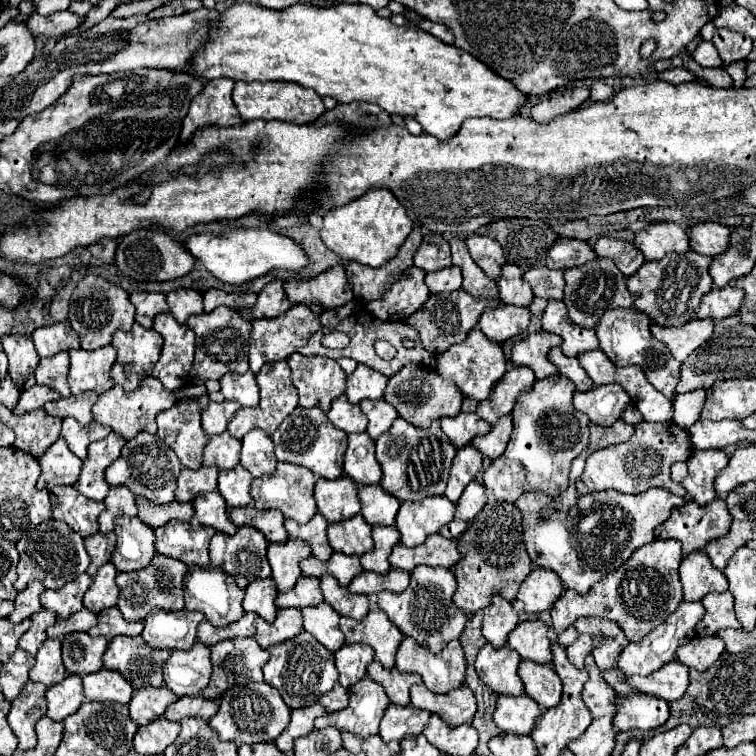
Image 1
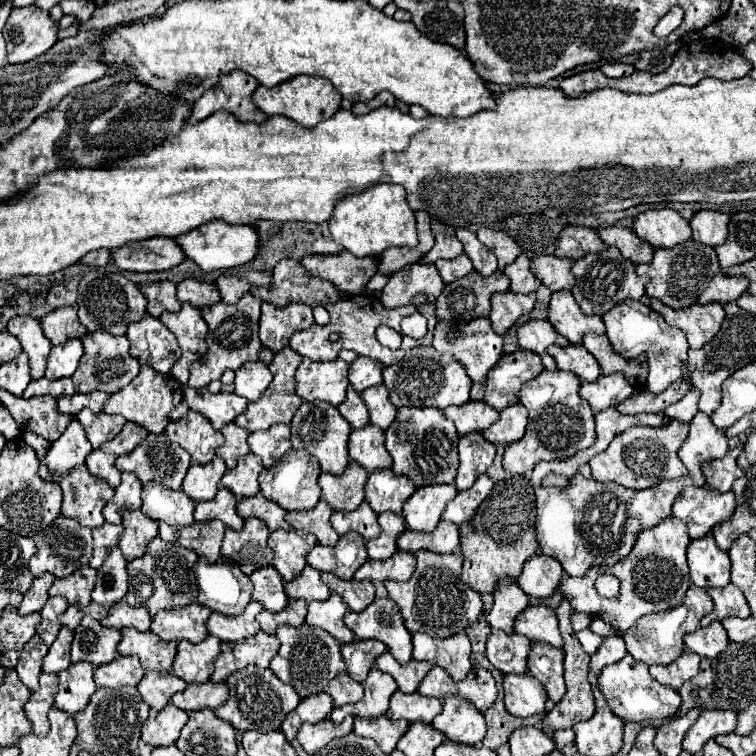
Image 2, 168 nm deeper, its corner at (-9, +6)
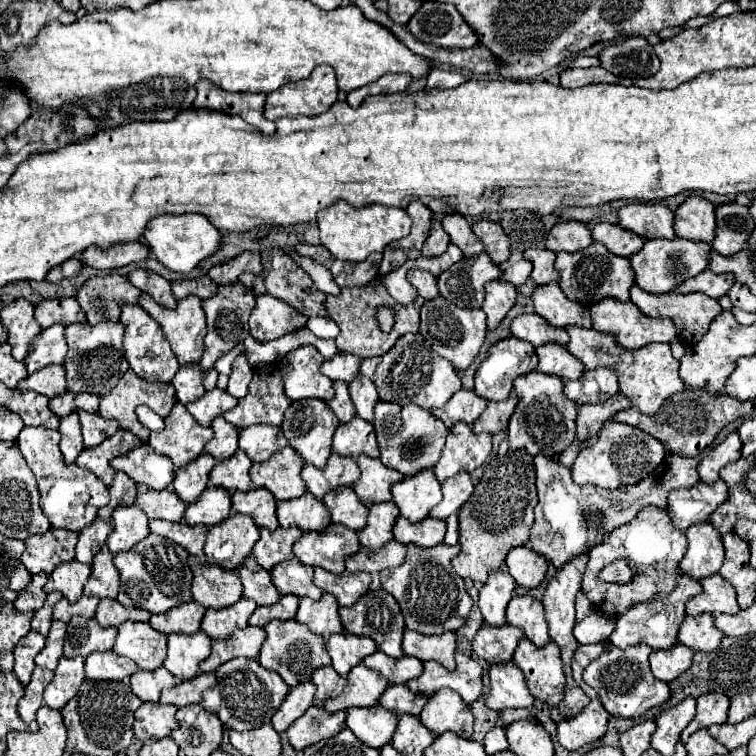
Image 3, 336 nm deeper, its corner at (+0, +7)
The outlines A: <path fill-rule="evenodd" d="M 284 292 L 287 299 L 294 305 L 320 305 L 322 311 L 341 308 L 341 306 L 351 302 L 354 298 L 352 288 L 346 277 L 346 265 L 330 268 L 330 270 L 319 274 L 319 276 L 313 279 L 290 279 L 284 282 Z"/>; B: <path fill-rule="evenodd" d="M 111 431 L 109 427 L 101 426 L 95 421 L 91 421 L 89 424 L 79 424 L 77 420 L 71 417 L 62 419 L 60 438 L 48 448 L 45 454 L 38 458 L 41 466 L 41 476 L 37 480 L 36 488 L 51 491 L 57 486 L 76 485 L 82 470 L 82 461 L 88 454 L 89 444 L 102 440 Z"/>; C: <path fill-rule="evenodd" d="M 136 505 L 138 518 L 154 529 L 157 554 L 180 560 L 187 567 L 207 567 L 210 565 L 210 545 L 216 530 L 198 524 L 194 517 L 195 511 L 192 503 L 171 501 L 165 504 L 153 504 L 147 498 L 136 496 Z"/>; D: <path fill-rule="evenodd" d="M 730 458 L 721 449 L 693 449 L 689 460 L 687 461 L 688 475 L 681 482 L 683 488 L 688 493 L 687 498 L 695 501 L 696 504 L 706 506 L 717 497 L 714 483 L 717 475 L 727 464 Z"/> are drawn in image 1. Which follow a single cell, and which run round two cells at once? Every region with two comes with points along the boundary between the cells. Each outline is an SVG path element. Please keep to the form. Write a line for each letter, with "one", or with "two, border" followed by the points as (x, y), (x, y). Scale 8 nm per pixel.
A: one
B: two, border (60, 437), (70, 449), (82, 460)
C: two, border (194, 520), (180, 521), (172, 519), (154, 529)
D: one

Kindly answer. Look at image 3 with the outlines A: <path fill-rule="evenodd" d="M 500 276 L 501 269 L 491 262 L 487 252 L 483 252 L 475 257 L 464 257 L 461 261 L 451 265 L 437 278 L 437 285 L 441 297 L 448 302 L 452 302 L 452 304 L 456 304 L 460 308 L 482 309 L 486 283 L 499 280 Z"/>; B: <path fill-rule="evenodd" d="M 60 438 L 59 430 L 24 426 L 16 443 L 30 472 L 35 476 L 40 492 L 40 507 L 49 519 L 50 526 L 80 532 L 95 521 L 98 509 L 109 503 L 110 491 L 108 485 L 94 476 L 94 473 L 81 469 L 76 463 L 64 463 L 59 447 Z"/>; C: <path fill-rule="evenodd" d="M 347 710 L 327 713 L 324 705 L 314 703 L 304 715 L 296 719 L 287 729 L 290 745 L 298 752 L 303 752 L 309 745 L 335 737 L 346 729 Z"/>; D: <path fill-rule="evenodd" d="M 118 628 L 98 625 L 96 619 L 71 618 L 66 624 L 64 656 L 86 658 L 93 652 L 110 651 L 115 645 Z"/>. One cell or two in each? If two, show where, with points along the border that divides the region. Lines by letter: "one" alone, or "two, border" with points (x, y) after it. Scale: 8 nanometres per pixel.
A: one
B: one
C: one
D: one

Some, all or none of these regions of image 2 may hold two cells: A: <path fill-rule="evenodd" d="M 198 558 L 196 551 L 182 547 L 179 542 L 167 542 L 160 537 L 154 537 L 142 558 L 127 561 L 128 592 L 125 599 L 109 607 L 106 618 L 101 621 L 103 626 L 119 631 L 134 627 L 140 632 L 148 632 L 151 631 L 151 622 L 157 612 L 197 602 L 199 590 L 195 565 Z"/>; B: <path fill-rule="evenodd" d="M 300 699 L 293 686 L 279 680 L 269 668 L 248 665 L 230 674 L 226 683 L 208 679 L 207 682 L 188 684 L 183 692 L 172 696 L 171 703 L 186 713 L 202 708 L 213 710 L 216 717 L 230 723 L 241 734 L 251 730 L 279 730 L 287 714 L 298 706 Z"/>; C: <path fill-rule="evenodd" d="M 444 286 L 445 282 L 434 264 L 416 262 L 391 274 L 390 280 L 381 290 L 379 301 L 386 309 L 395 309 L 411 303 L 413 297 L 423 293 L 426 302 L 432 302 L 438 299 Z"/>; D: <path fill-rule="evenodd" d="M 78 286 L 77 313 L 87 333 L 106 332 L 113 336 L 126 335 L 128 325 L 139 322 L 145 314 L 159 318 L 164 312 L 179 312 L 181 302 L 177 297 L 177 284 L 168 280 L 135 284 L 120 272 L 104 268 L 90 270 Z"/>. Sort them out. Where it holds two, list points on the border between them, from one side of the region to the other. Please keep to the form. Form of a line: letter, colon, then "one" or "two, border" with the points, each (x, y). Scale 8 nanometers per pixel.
A: two, border (125, 598), (133, 607), (143, 606), (153, 616)
B: two, border (226, 683), (228, 697), (223, 704), (213, 711)
C: one
D: two, border (139, 285), (138, 289), (146, 300), (147, 312)

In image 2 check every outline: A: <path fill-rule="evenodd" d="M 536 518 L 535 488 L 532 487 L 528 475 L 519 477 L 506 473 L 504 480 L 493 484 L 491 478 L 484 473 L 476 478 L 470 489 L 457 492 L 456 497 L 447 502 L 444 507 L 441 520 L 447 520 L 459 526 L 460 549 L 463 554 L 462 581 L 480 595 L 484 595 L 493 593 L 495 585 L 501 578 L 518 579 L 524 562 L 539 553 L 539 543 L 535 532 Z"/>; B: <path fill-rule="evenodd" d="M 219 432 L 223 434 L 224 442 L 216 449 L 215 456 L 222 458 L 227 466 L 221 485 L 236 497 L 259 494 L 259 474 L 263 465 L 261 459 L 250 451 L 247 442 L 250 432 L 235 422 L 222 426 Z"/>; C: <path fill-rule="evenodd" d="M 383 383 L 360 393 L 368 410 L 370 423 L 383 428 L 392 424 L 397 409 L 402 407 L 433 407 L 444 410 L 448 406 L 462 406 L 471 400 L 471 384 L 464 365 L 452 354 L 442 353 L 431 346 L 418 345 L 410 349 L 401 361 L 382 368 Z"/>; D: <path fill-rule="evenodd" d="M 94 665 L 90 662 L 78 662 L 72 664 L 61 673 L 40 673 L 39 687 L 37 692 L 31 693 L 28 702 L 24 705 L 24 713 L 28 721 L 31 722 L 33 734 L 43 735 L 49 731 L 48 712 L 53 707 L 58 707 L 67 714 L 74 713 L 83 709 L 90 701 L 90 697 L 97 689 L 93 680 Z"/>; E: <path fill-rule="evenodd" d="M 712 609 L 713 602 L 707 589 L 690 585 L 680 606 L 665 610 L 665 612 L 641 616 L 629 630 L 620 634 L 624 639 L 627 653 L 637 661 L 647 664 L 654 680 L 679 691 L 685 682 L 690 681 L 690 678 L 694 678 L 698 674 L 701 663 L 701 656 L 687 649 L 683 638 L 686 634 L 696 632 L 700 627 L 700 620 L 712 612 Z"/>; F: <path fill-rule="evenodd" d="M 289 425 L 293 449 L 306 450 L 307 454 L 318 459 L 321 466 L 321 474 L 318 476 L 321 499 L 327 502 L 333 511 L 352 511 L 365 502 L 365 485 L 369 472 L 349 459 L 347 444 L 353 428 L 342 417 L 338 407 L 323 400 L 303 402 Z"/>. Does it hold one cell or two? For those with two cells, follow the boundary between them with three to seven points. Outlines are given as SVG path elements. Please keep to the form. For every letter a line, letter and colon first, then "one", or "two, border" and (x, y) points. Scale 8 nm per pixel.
A: two, border (493, 484), (489, 494), (477, 507), (470, 519), (464, 521), (459, 526)
B: two, border (250, 453), (246, 453), (241, 457), (234, 467), (227, 469)
C: two, border (384, 383), (389, 401), (397, 408)
D: two, border (58, 675), (57, 691), (53, 702), (54, 706)
E: two, border (685, 647), (673, 661), (667, 664), (652, 664), (649, 667)
F: two, border (350, 460), (340, 473), (321, 471)

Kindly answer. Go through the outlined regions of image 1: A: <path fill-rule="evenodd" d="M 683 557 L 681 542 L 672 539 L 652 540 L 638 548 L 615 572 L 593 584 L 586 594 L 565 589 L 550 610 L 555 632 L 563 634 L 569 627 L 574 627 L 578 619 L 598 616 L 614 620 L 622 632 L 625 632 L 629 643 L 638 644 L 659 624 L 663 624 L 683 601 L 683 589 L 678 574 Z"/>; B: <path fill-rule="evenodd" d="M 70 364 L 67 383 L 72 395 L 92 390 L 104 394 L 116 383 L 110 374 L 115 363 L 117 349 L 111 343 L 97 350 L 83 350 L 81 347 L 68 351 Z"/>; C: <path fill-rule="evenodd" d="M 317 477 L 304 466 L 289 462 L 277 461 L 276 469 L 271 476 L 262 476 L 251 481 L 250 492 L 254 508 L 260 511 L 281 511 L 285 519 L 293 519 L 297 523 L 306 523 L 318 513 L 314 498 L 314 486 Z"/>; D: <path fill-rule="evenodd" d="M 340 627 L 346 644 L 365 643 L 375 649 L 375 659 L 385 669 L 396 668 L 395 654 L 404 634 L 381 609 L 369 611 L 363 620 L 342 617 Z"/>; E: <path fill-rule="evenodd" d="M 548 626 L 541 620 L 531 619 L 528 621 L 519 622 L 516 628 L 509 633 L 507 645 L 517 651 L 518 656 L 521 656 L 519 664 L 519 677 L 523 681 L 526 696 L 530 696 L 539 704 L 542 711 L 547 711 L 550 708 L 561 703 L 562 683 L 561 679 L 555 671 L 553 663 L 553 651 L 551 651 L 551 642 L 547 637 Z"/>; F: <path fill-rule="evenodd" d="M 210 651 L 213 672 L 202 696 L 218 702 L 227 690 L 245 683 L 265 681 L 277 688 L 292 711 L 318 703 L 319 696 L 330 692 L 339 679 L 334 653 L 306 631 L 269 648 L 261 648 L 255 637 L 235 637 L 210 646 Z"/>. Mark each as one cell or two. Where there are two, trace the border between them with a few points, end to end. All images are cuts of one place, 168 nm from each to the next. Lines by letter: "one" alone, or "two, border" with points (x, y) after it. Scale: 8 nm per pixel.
A: one
B: one
C: one
D: one
E: two, border (521, 659), (536, 661), (551, 664)
F: two, border (266, 648), (269, 656), (261, 669), (264, 680)

